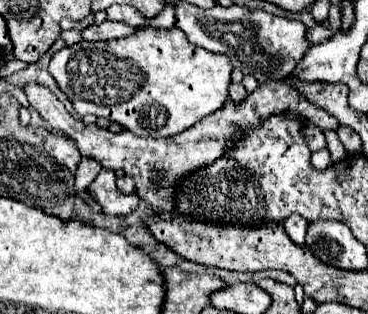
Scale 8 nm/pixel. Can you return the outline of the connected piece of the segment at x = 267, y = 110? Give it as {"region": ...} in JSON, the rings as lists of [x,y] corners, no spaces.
{"region":[[[29,81],[21,89],[25,91],[31,107],[41,115],[41,119],[53,131],[61,131],[65,137],[71,137],[77,143],[79,153],[83,157],[97,159],[107,169],[113,169],[113,171],[121,169],[127,175],[131,175],[135,179],[135,187],[137,187],[139,197],[145,203],[149,203],[151,209],[159,215],[175,211],[175,191],[177,191],[177,187],[179,187],[177,183],[181,179],[185,179],[189,173],[195,173],[197,169],[201,169],[205,165],[211,165],[213,161],[221,159],[223,155],[229,155],[229,151],[235,147],[235,141],[237,141],[235,133],[237,131],[255,129],[267,117],[277,115],[277,113],[285,113],[289,109],[305,115],[313,125],[317,125],[323,131],[337,131],[337,127],[339,127],[339,121],[335,117],[331,117],[323,109],[311,105],[309,101],[305,101],[299,95],[299,91],[289,87],[285,81],[261,83],[253,93],[247,95],[247,99],[243,103],[233,103],[229,99],[221,107],[221,111],[197,121],[197,125],[193,125],[193,129],[187,129],[185,133],[165,137],[165,139],[137,137],[137,135],[129,133],[127,129],[123,129],[121,133],[109,133],[107,129],[101,129],[97,123],[85,125],[81,119],[73,119],[67,113],[67,109],[63,107],[63,103],[47,87]]]}

